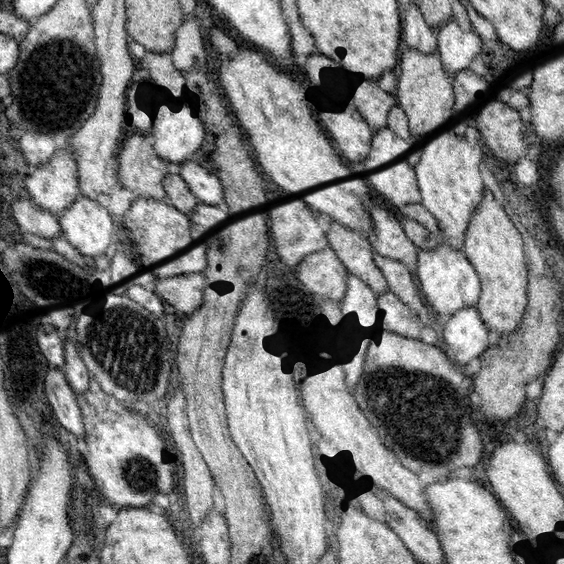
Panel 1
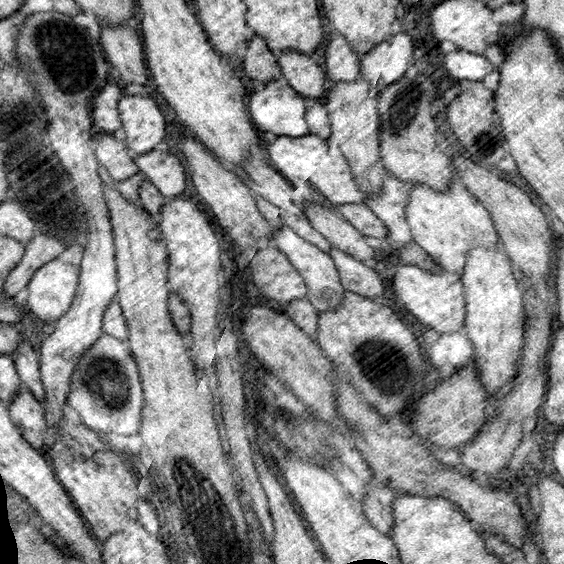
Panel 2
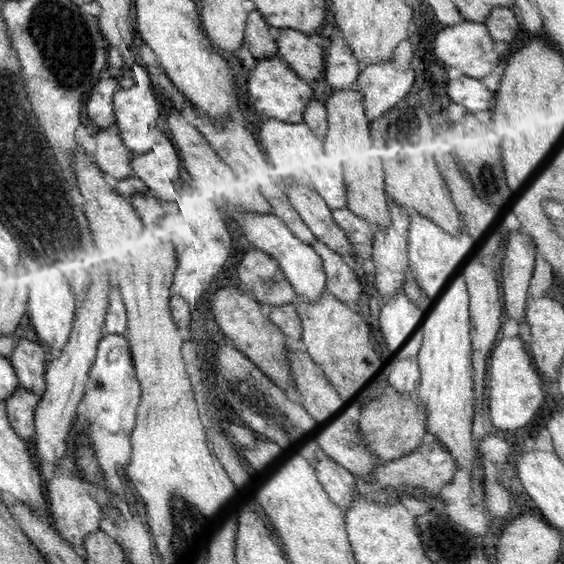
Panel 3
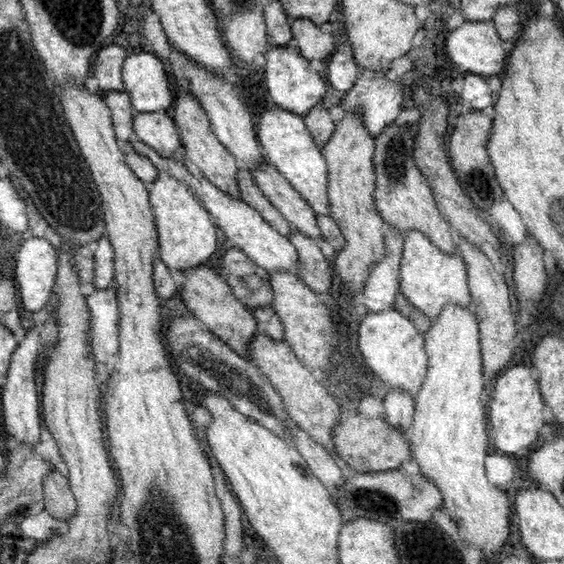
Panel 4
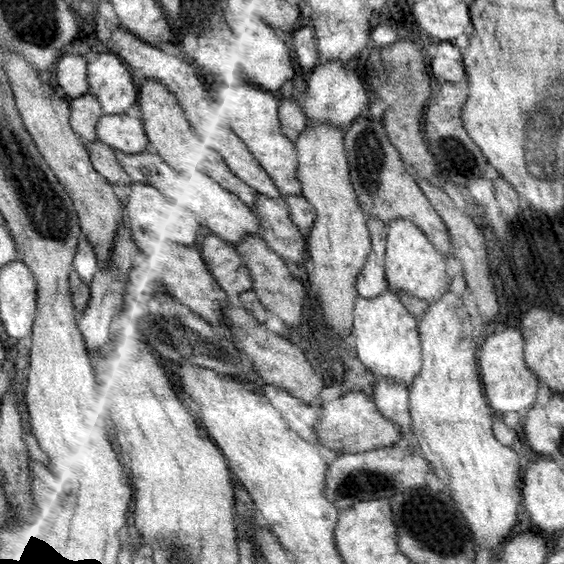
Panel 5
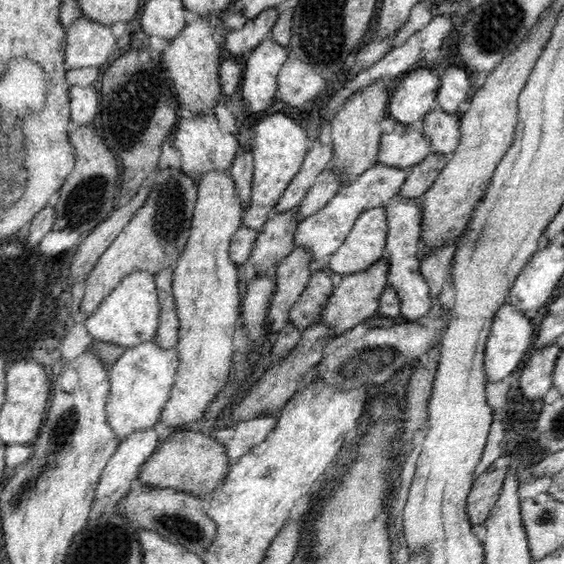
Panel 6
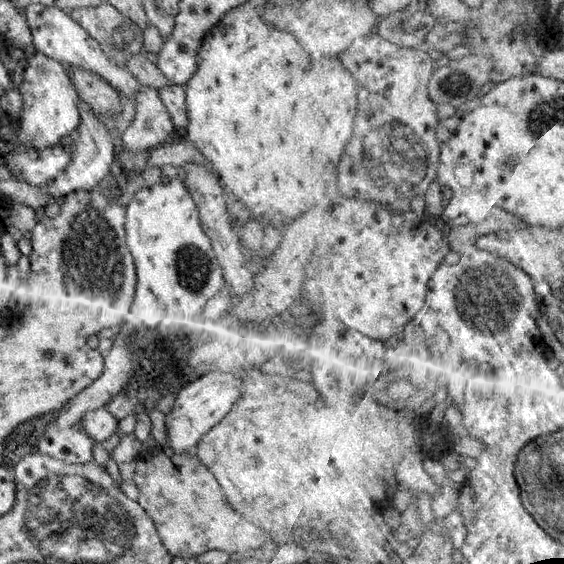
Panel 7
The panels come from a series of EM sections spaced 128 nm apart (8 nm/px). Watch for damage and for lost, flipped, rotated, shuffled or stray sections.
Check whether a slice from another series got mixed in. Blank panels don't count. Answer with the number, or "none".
7

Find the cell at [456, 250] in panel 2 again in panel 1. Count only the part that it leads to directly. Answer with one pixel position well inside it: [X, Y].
[449, 177]

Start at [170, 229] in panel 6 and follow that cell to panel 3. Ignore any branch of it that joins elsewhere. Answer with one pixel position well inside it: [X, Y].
[414, 180]

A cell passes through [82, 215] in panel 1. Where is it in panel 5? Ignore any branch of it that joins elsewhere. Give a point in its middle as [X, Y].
[15, 291]

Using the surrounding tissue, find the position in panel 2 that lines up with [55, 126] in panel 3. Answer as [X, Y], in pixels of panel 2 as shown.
[61, 129]

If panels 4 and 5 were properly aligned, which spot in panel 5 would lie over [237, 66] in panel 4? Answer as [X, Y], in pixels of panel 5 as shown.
[204, 66]

